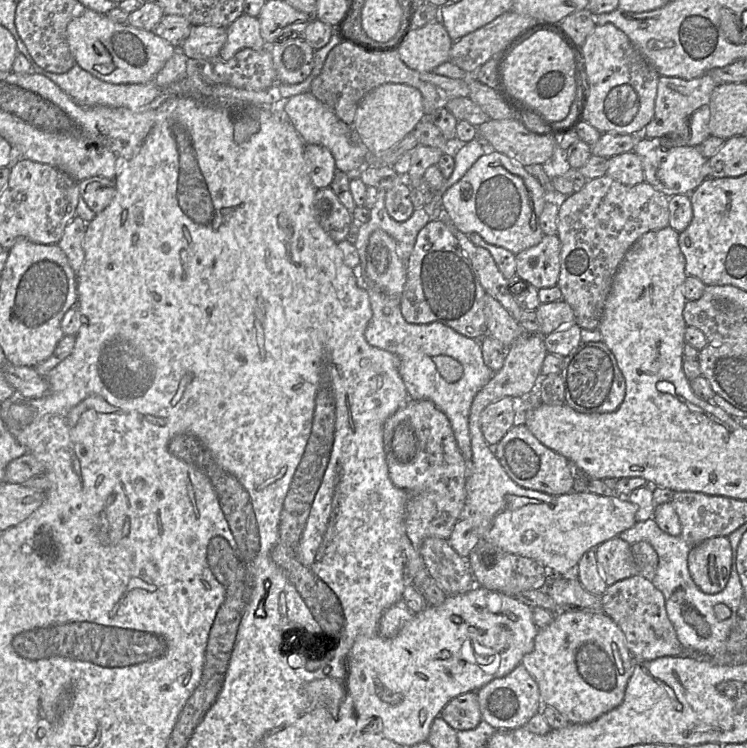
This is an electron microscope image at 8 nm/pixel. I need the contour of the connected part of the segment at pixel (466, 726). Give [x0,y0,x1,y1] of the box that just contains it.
[441,691,482,731]

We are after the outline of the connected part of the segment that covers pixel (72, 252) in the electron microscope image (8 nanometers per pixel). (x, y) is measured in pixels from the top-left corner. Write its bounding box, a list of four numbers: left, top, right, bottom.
[58,216,87,274]

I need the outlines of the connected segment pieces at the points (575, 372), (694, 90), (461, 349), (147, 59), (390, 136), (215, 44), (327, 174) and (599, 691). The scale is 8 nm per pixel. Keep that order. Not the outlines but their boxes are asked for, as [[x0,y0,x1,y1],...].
[[561,341,626,413],[641,74,718,147],[365,286,494,465],[67,9,176,84],[353,83,424,156],[179,26,226,60],[304,144,336,190],[521,609,635,724]]

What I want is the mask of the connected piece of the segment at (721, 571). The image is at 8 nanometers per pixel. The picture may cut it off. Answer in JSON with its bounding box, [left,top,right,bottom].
[688,536,731,594]

